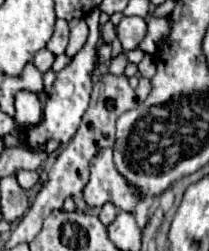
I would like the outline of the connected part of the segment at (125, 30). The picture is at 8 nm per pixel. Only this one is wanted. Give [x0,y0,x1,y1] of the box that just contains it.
[116,16,146,52]

